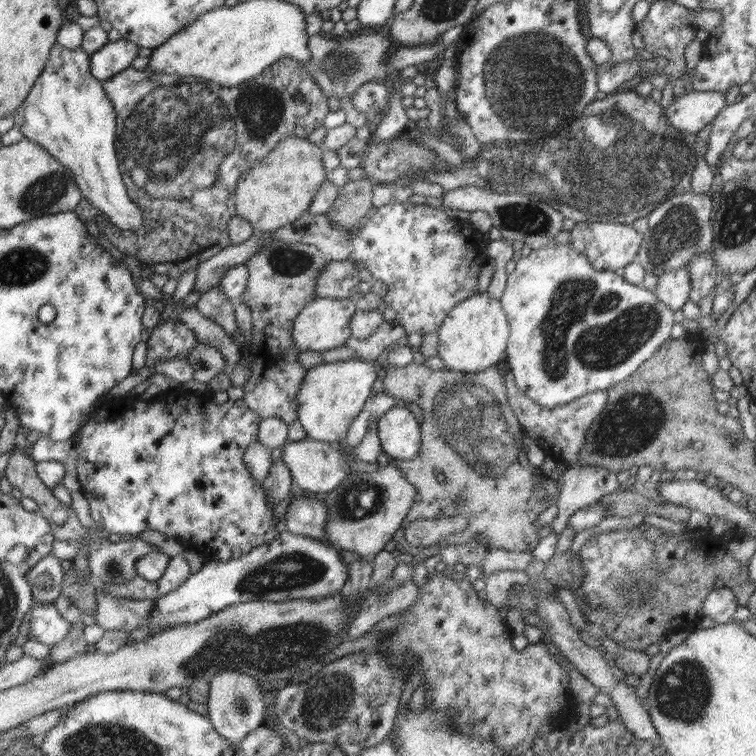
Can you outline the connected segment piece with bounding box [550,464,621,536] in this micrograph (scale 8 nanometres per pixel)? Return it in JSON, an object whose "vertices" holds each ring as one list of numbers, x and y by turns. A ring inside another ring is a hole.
{"vertices":[[569,466,558,482,556,505,558,515,551,522,552,533,557,536,568,526,568,520,582,508,598,503,602,497,620,490,617,476,606,468,592,466]]}

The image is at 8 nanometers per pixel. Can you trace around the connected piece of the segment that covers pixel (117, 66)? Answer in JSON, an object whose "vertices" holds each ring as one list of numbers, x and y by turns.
{"vertices":[[120,39,109,41,104,47,91,54,91,73,100,81,122,72,138,56,138,45]]}

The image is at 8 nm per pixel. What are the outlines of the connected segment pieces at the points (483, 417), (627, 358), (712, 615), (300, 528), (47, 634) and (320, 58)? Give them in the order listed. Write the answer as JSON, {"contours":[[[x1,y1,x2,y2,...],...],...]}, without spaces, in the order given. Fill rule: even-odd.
{"contours":[[[416,358,406,366,396,367,381,363,379,368,386,394,398,401,416,402,423,410,423,415,420,416,420,451,412,460,395,462,404,480,412,484,415,496,408,515,393,536,400,552,408,552,422,562,430,558,430,554,438,554,438,548,430,548,426,552,420,548,411,548,405,539,405,530,416,520,444,519,457,515,464,516,469,523,468,528,464,529,464,542,476,539,492,549,531,552,540,539,536,533,536,520,548,507,544,503,547,493,542,488,547,477,541,469,529,463,528,452,521,448,523,430,510,408,505,380,497,366,492,365,477,373,432,370],[436,472,444,473,444,482,438,482]],[[570,244,546,246,540,250,532,250,530,255,520,257,515,269,506,278,506,286,503,295,499,298,501,307,506,313,509,322,509,339,505,350,505,362,513,374,517,387,541,407,554,408,571,403,590,392,607,391,612,385,618,384,630,378,647,361,670,336,670,330,674,321,674,311,668,308,658,297,644,286,638,286,628,282,620,272,596,270,586,256,574,251]],[[715,588,703,602,701,613,706,619,706,623,711,623,716,620,719,624,733,622,732,615,738,603,736,596,728,588]],[[291,497,288,511,284,516,286,520,286,531,304,535,308,538,326,541,324,525,326,525,326,506,317,499]],[[34,603,30,608,30,634,42,644,53,647,66,638,71,624,52,603]],[[365,33,361,36,333,38,330,35,319,34,310,37,308,48,310,60,303,63,303,69,312,76,322,93,329,98,352,98,357,90,370,81,383,82,386,77,386,57,395,46,389,36,378,33]]]}

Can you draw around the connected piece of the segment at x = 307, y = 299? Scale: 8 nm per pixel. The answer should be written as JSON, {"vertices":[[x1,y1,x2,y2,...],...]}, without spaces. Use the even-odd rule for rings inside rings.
{"vertices":[[274,239,257,250,245,263,248,280,240,300,251,310,249,341,236,331,233,342,239,346,239,362,249,366,249,379,243,386,243,399,261,419,279,418,291,424,298,417,297,394,302,386,305,369,298,362,300,350,292,336,294,319,317,297,317,280,328,260,315,244,286,243]]}

